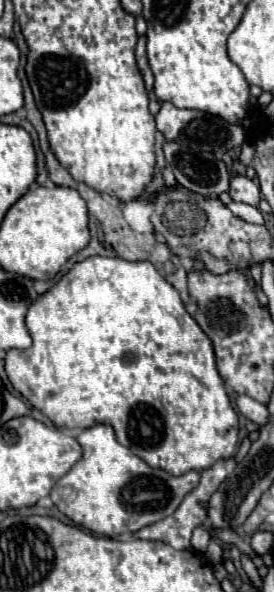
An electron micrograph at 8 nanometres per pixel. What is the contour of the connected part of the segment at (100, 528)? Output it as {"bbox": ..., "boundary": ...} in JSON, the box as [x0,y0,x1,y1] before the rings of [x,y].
{"bbox":[51,424,199,538],"boundary":[[[97,424],[83,430],[77,436],[77,442],[83,448],[83,458],[61,480],[57,480],[51,490],[51,500],[67,518],[91,532],[113,538],[159,522],[171,516],[183,498],[199,484],[197,472],[173,476],[165,470],[151,468],[145,460],[117,442],[111,426]]]}

